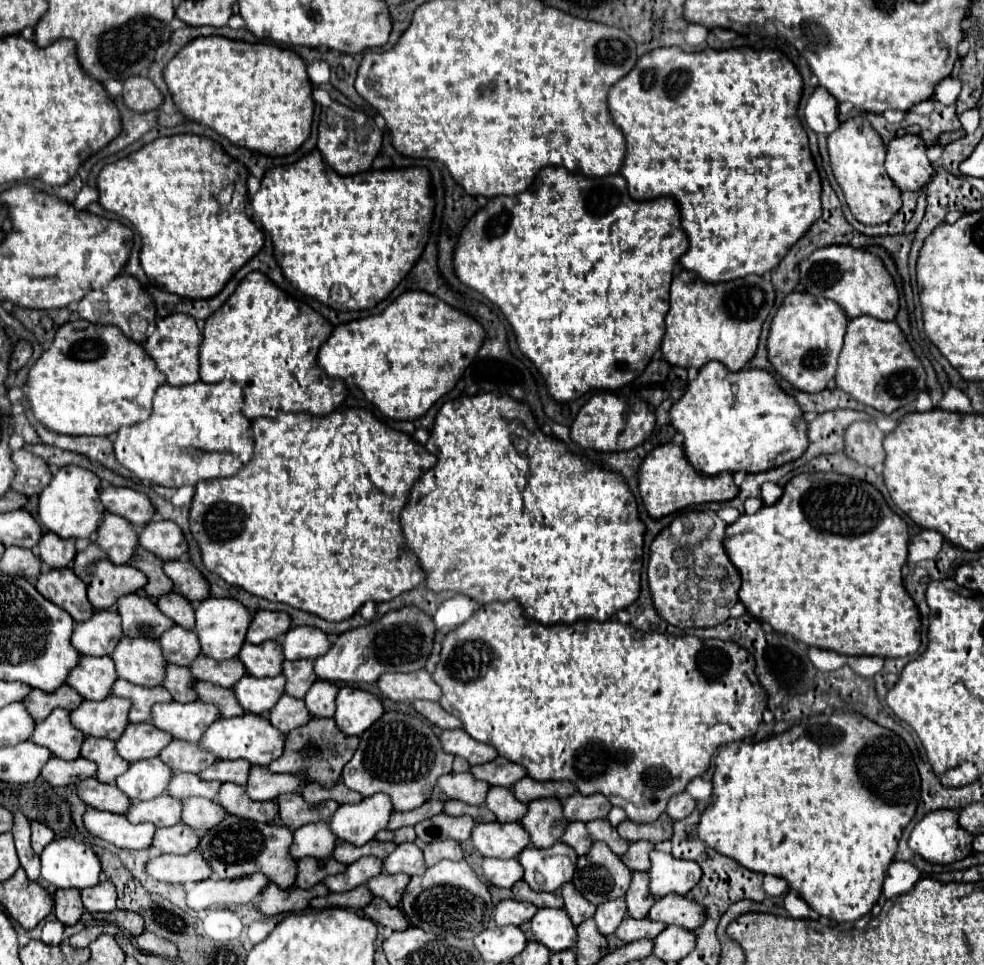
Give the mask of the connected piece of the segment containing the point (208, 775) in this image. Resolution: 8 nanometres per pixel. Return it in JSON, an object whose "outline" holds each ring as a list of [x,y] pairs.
{"outline":[[[223,759],[223,761],[217,761],[215,765],[207,767],[203,773],[199,773],[199,777],[205,779],[205,781],[217,779],[221,783],[233,781],[233,783],[245,785],[247,779],[249,779],[249,769],[251,769],[249,761],[243,761],[243,759],[235,759],[235,761]]]}

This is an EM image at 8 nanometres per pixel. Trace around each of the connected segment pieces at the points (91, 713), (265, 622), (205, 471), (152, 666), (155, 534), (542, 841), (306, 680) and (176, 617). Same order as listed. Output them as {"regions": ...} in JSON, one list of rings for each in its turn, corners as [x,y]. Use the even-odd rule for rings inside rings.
{"regions":[[[[109,695],[103,701],[83,701],[71,711],[71,723],[85,735],[107,737],[117,741],[129,725],[131,701],[125,697]]],[[[257,611],[247,631],[249,643],[263,643],[267,639],[281,639],[291,627],[291,617],[285,611]]],[[[235,381],[221,383],[203,383],[171,387],[161,385],[153,399],[153,413],[147,421],[141,421],[133,427],[123,427],[117,431],[115,455],[117,461],[133,471],[139,479],[149,479],[155,485],[163,487],[183,487],[197,485],[203,479],[213,477],[231,477],[253,457],[255,439],[251,433],[251,421],[241,413],[243,391]]],[[[123,637],[111,657],[115,661],[119,677],[125,681],[143,687],[155,687],[165,679],[167,661],[157,641]]],[[[151,521],[145,525],[139,533],[139,545],[163,561],[181,559],[189,551],[189,543],[181,527],[173,521]]],[[[553,797],[531,801],[529,811],[521,823],[529,831],[533,847],[551,847],[561,839],[569,825],[567,817],[563,815],[561,801]]],[[[299,659],[299,661],[285,661],[283,663],[283,675],[287,677],[285,693],[291,697],[305,697],[309,687],[317,681],[317,675],[313,671],[313,659]]],[[[179,593],[163,595],[161,599],[157,599],[157,607],[167,617],[171,617],[177,625],[181,625],[185,629],[195,627],[195,609],[193,609],[191,601],[187,601],[183,595],[179,595]]]]}

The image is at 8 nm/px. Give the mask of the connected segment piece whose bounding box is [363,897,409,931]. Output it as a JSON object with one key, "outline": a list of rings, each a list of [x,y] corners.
{"outline":[[[375,897],[363,911],[369,919],[373,919],[375,923],[379,923],[383,927],[389,927],[393,931],[405,931],[409,927],[409,923],[405,919],[405,913],[399,907],[387,905],[387,901],[383,901],[381,897]]]}

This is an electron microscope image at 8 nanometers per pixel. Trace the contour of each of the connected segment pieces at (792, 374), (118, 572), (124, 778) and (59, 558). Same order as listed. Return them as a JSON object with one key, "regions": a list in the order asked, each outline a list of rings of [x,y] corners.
{"regions":[[[[793,291],[779,307],[767,341],[769,361],[799,391],[819,393],[835,377],[837,357],[843,347],[843,335],[849,319],[845,311],[825,297],[813,297],[807,291]]],[[[89,543],[83,551],[77,553],[77,557],[73,561],[73,571],[75,571],[77,577],[81,577],[87,583],[87,597],[89,597],[91,605],[97,611],[113,607],[119,597],[123,597],[127,593],[135,593],[135,591],[143,589],[145,583],[147,583],[147,577],[139,569],[135,569],[131,565],[115,565],[115,563],[111,563],[107,553],[97,543]]],[[[153,757],[147,761],[135,761],[129,771],[117,779],[117,787],[133,803],[139,803],[163,795],[171,777],[171,767],[167,767],[159,757]]],[[[45,533],[43,539],[39,541],[37,545],[39,549],[39,557],[45,565],[49,565],[51,569],[61,569],[61,567],[67,567],[73,557],[75,557],[75,539],[69,537],[69,539],[61,539],[59,535],[55,533]]]]}

